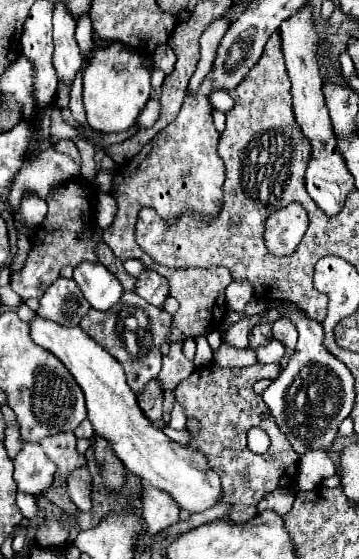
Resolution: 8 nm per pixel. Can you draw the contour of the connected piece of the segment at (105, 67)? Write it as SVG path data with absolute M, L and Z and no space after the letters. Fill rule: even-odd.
M107 44L109 48L97 48L91 60L85 62L83 72L83 106L87 124L103 134L123 132L137 122L137 116L145 108L151 92L151 74L143 66L143 56L129 50L125 44Z

